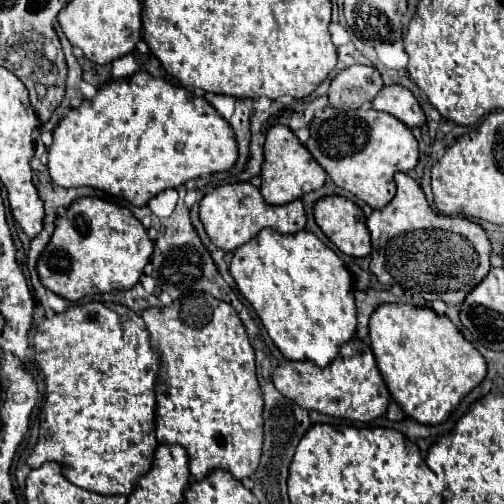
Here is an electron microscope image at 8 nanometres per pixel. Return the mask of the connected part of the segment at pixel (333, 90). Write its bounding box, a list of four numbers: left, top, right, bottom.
[328,65,382,109]

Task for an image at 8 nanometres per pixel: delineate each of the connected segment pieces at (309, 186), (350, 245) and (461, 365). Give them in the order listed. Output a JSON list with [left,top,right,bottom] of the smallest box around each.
[[260,125,326,205],[314,195,370,257],[368,303,486,425]]

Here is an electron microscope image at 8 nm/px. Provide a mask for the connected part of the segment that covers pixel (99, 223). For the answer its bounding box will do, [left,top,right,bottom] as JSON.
[36,197,152,301]

